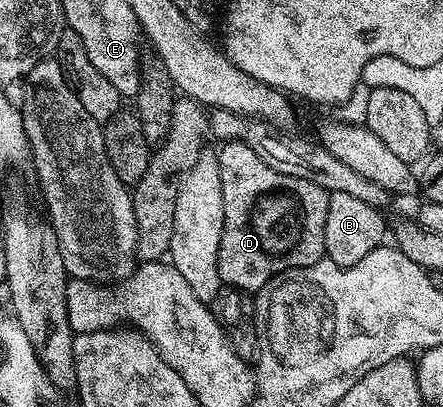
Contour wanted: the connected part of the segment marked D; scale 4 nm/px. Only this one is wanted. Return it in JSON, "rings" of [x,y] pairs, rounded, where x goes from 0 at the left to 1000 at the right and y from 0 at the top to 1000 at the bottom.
{"rings":[[[537,346],[506,349],[488,369],[494,450],[503,450],[503,582],[494,587],[494,676],[510,703],[546,715],[591,710],[619,681],[655,663],[707,651],[734,631],[729,558],[738,558],[743,472],[693,440],[619,420]]]}

